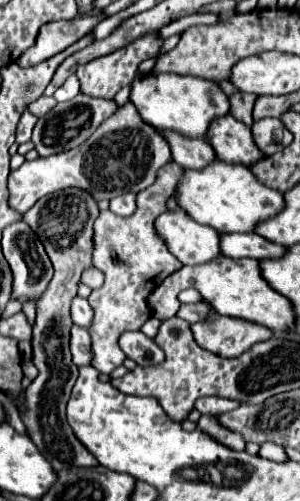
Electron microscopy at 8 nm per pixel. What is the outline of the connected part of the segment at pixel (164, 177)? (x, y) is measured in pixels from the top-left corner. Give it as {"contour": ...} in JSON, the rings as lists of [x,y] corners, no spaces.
{"contour":[[[169,161],[155,179],[155,185],[149,187],[149,195],[139,195],[137,211],[131,217],[117,217],[111,211],[101,211],[93,225],[93,249],[91,261],[93,267],[105,273],[105,281],[99,289],[93,289],[87,297],[93,309],[93,321],[89,325],[91,335],[91,365],[99,373],[111,373],[125,361],[125,353],[119,349],[117,339],[123,331],[137,331],[151,317],[147,305],[149,293],[155,289],[159,277],[167,277],[183,267],[183,263],[169,251],[167,243],[155,231],[155,219],[167,211],[167,199],[177,187],[183,169]]]}

